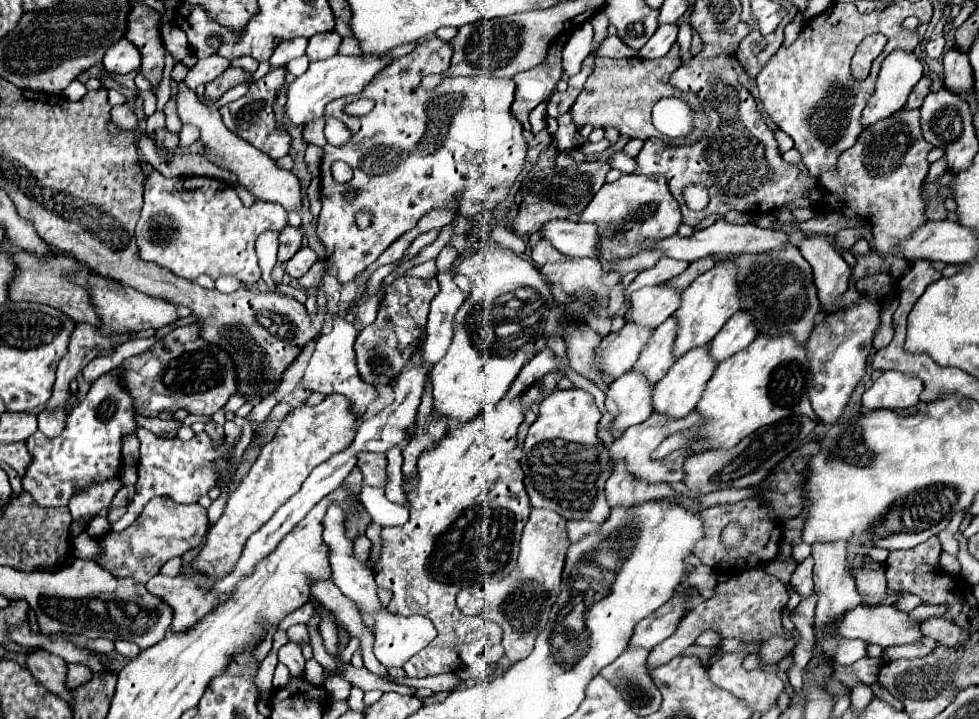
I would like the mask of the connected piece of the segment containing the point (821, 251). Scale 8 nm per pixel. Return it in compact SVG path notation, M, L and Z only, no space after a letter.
M813 234L801 240L801 256L811 264L819 300L823 302L823 312L835 312L835 298L841 296L849 286L851 268L829 242L827 234Z

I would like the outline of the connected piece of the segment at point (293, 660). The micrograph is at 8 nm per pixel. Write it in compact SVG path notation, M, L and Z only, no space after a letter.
M287 642L281 650L279 650L279 662L283 662L291 674L301 674L305 668L305 658L301 654L301 646Z

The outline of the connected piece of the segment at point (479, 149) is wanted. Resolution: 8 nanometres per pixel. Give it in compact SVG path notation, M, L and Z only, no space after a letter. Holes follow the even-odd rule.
M431 36L419 42L411 54L403 58L393 58L357 96L347 96L341 100L333 100L325 108L325 116L333 116L341 120L347 130L353 134L345 146L333 146L325 140L323 128L325 118L311 120L303 128L303 140L307 144L323 148L321 158L321 216L317 220L317 236L325 246L327 260L331 264L333 274L341 284L351 282L357 274L361 274L369 264L373 264L383 250L391 246L399 236L417 226L417 222L435 208L455 208L457 216L473 218L483 210L495 208L501 200L507 198L509 188L521 174L527 156L527 142L521 134L519 122L511 114L511 98L515 90L515 82L511 78L491 78L491 76L447 76L443 84L433 90L425 90L421 86L421 78L427 74L445 74L451 62L451 46L449 42ZM357 98L373 98L373 110L363 118L351 118L343 114L343 106ZM335 160L347 162L355 176L349 184L337 184L331 178L331 164ZM345 190L355 190L355 198L345 202ZM461 190L461 196L455 200L455 192ZM371 210L375 214L369 228L359 230L355 224L355 212Z

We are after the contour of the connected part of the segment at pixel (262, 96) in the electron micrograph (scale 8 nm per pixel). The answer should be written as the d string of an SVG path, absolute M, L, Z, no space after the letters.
M285 68L271 70L271 72L265 74L261 80L257 80L255 84L251 84L249 92L247 92L243 98L239 98L239 100L235 100L235 102L229 104L231 118L233 118L233 122L239 126L239 128L235 128L233 132L235 132L239 138L243 138L245 142L249 142L249 144L253 144L255 148L259 148L261 152L265 152L265 154L267 154L269 158L273 158L273 160L285 156L285 154L289 152L289 148L291 148L291 138L289 138L289 134L287 134L285 130L277 128L277 120L275 120L275 114L273 114L275 94L277 94L277 90L283 86L285 74L287 74Z

